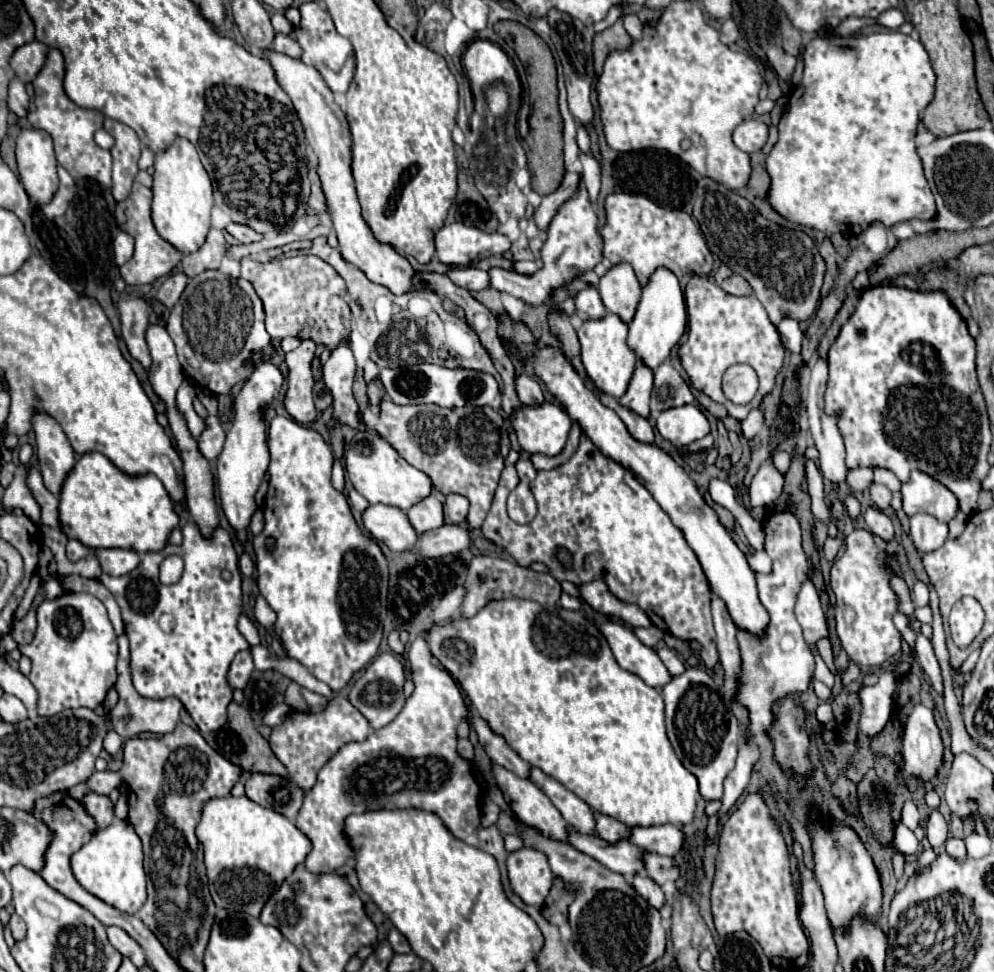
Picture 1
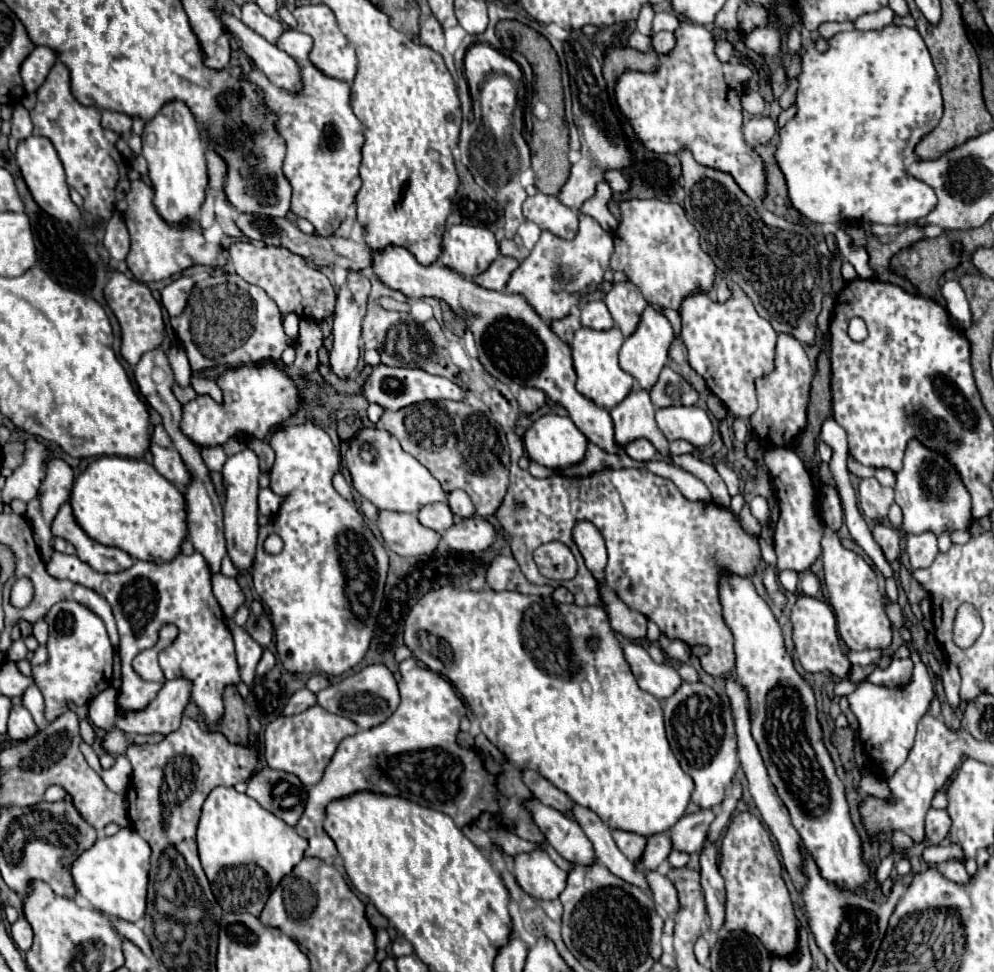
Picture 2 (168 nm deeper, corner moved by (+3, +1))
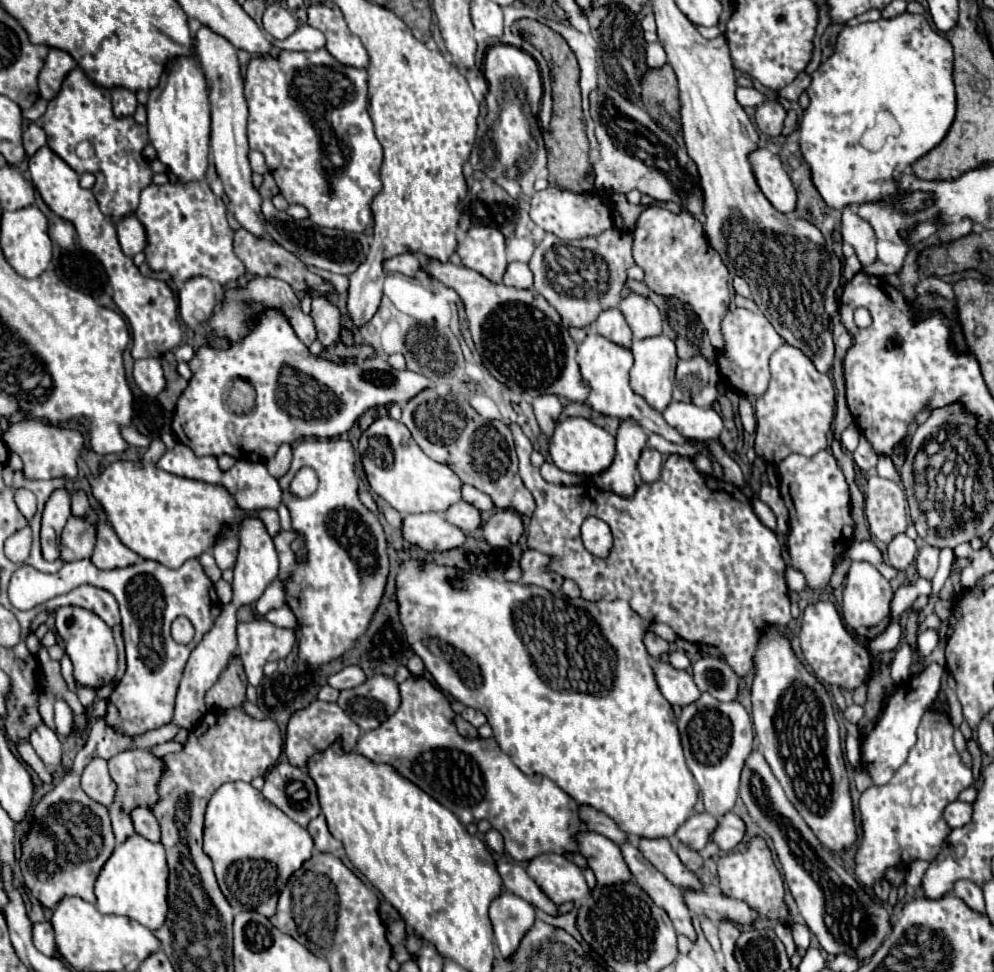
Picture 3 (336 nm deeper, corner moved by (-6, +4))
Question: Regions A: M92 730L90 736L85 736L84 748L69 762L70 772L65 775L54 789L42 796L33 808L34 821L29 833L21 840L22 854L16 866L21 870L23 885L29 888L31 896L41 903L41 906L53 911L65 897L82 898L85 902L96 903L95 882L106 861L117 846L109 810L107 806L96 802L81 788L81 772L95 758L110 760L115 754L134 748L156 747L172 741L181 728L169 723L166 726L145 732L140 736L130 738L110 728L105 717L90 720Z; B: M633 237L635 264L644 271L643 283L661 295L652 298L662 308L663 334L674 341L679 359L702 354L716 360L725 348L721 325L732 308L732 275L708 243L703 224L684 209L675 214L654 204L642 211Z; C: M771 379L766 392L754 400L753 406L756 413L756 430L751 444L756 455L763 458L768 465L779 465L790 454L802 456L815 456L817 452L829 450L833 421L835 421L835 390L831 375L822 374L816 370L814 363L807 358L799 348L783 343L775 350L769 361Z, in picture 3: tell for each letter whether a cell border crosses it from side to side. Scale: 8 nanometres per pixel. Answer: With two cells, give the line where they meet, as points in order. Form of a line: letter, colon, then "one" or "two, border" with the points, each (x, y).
A: one
B: two, border (661, 296), (677, 297), (687, 303), (704, 327), (710, 345), (716, 355)
C: one

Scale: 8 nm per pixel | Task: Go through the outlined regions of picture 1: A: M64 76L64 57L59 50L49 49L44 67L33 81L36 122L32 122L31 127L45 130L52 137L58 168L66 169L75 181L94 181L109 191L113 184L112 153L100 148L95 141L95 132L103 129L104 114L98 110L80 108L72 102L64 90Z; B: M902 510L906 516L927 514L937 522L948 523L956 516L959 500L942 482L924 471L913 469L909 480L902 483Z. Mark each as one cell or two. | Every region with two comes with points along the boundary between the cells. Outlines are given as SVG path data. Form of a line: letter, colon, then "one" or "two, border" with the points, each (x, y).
A: one
B: one

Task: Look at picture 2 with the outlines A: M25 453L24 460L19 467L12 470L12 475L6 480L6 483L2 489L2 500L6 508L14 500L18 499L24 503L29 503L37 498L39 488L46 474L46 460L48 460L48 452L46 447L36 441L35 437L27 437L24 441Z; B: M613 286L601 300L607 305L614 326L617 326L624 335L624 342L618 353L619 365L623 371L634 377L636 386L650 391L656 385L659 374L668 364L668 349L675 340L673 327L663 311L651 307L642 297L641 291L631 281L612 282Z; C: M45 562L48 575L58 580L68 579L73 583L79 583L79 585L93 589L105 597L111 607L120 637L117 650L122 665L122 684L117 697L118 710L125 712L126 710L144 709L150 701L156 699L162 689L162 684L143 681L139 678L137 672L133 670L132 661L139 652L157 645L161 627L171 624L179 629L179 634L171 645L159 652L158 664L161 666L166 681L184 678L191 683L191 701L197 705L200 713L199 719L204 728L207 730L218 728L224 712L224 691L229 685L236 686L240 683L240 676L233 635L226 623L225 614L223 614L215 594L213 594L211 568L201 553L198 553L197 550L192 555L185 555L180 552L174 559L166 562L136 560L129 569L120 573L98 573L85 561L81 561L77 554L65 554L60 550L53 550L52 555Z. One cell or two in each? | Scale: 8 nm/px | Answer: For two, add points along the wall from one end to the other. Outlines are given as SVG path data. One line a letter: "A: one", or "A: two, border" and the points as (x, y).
A: one
B: two, border (647, 304), (642, 310), (633, 331), (624, 338)
C: one

